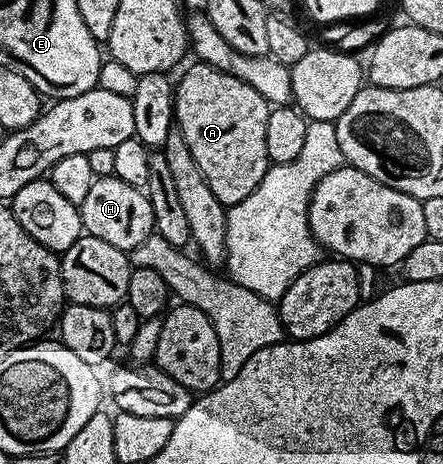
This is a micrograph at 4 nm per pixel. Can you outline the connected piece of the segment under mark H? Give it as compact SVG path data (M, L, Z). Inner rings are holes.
M113 176L95 177L92 188L88 188L88 196L84 196L80 209L83 231L96 236L96 240L112 244L112 248L133 252L140 244L144 244L144 240L148 240L150 234L155 233L152 204L145 189L124 184L124 180Z

